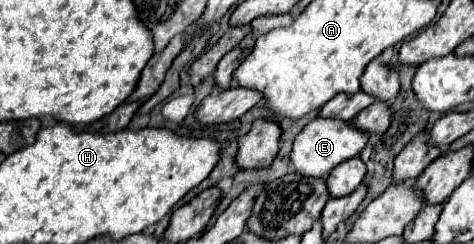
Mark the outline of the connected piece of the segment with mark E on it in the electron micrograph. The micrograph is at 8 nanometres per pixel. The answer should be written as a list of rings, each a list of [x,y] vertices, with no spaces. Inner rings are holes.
[[[316,118],[310,124],[304,126],[304,130],[296,136],[292,152],[290,152],[290,166],[302,174],[312,178],[324,178],[332,168],[336,168],[340,162],[346,162],[360,154],[360,150],[366,146],[368,134],[354,128],[350,122],[342,122],[336,118]]]

